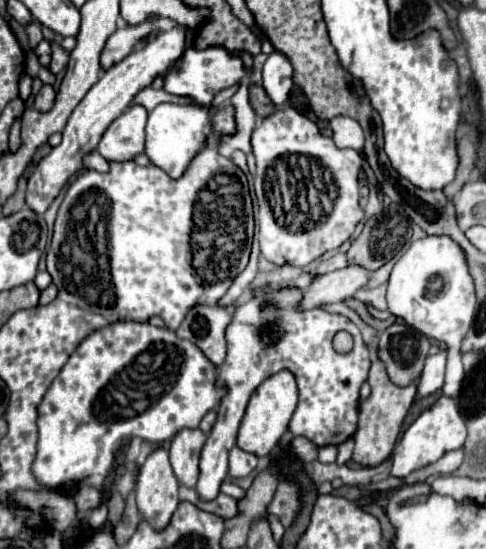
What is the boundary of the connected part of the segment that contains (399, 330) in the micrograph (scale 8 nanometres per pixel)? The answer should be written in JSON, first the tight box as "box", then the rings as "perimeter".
{"box":[379,322,429,386],"perimeter":[[[403,322],[391,324],[383,338],[379,336],[379,358],[387,366],[391,382],[399,386],[411,384],[421,372],[429,354],[429,338]]]}

